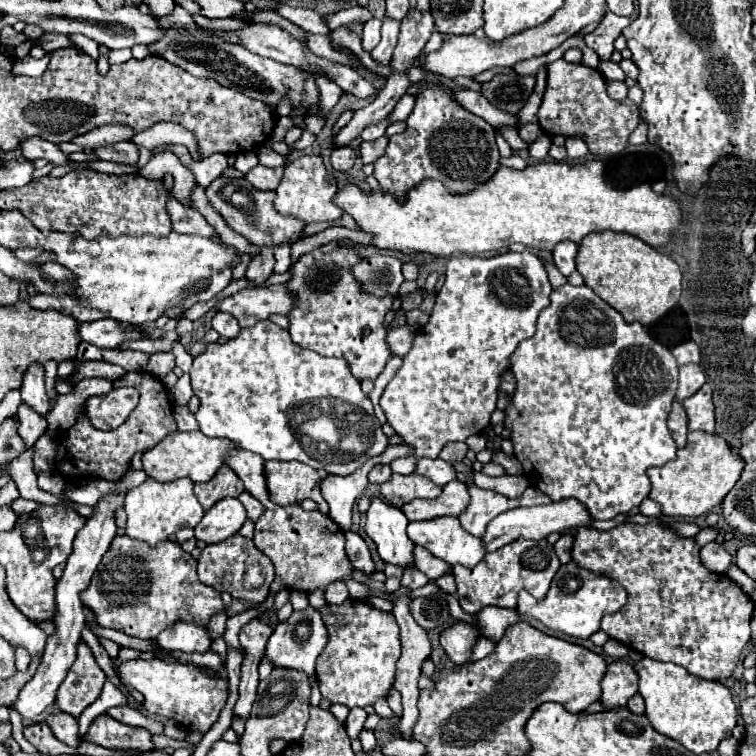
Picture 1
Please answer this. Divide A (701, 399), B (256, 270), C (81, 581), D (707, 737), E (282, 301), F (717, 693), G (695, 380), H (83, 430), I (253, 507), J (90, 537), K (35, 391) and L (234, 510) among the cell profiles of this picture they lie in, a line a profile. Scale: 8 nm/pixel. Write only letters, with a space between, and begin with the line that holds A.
A
B
C J
D F
E
G
H
I
K
L

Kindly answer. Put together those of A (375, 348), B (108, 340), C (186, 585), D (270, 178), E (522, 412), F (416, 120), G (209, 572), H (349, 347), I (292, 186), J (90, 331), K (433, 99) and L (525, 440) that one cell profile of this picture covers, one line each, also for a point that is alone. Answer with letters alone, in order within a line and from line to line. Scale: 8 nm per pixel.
A H
B J
C
D
E L
F K
G
I

